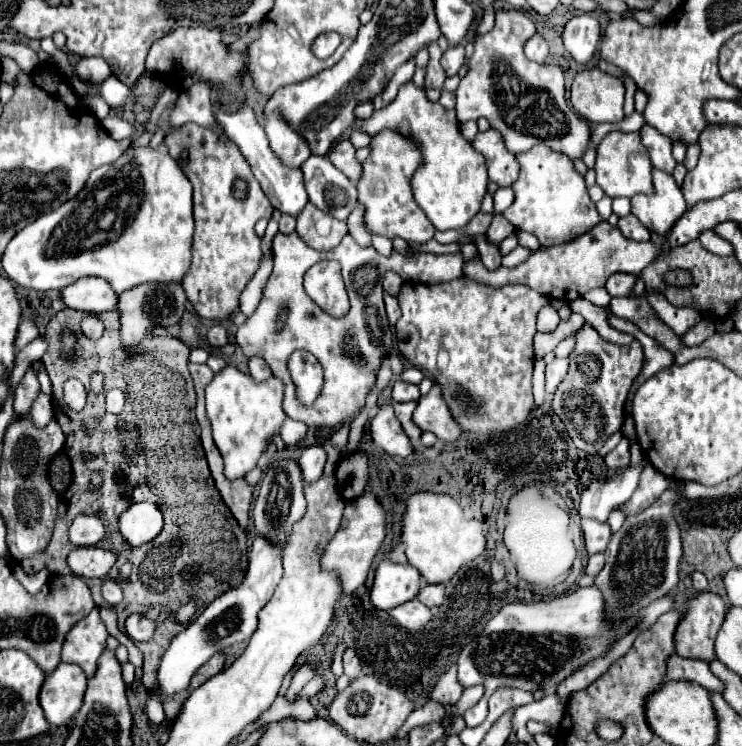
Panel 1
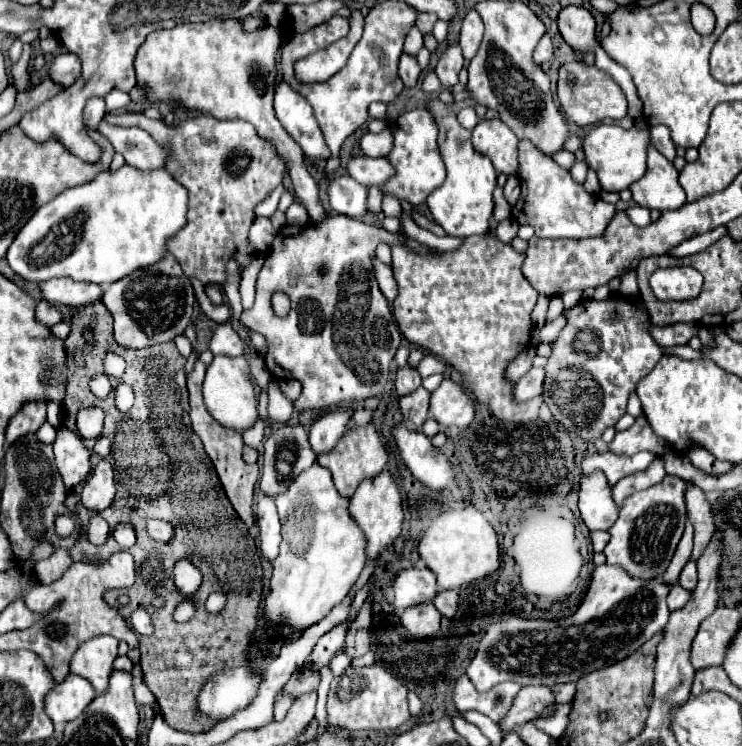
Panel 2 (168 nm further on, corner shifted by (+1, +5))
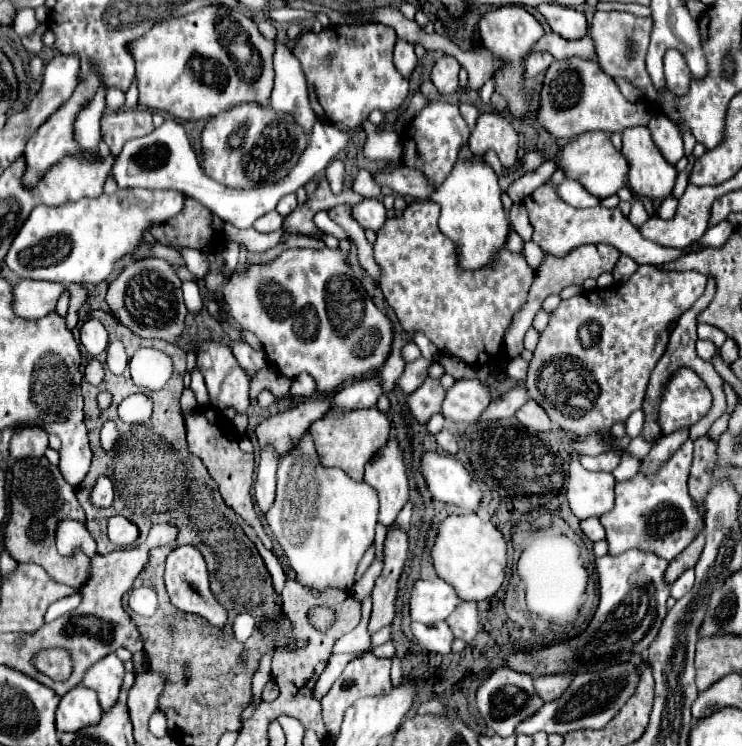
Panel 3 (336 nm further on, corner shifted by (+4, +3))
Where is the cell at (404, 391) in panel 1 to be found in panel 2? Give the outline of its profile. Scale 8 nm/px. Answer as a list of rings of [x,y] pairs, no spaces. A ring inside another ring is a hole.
[[[402,367],[396,373],[396,391],[400,397],[416,391],[420,385],[422,385],[422,379],[414,367]]]

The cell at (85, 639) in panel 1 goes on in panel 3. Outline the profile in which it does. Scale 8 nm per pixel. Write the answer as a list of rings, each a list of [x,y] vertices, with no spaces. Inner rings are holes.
[[[109,653],[105,659],[99,659],[85,671],[83,685],[99,695],[99,703],[103,709],[109,709],[117,701],[123,675],[123,663],[115,653]]]

